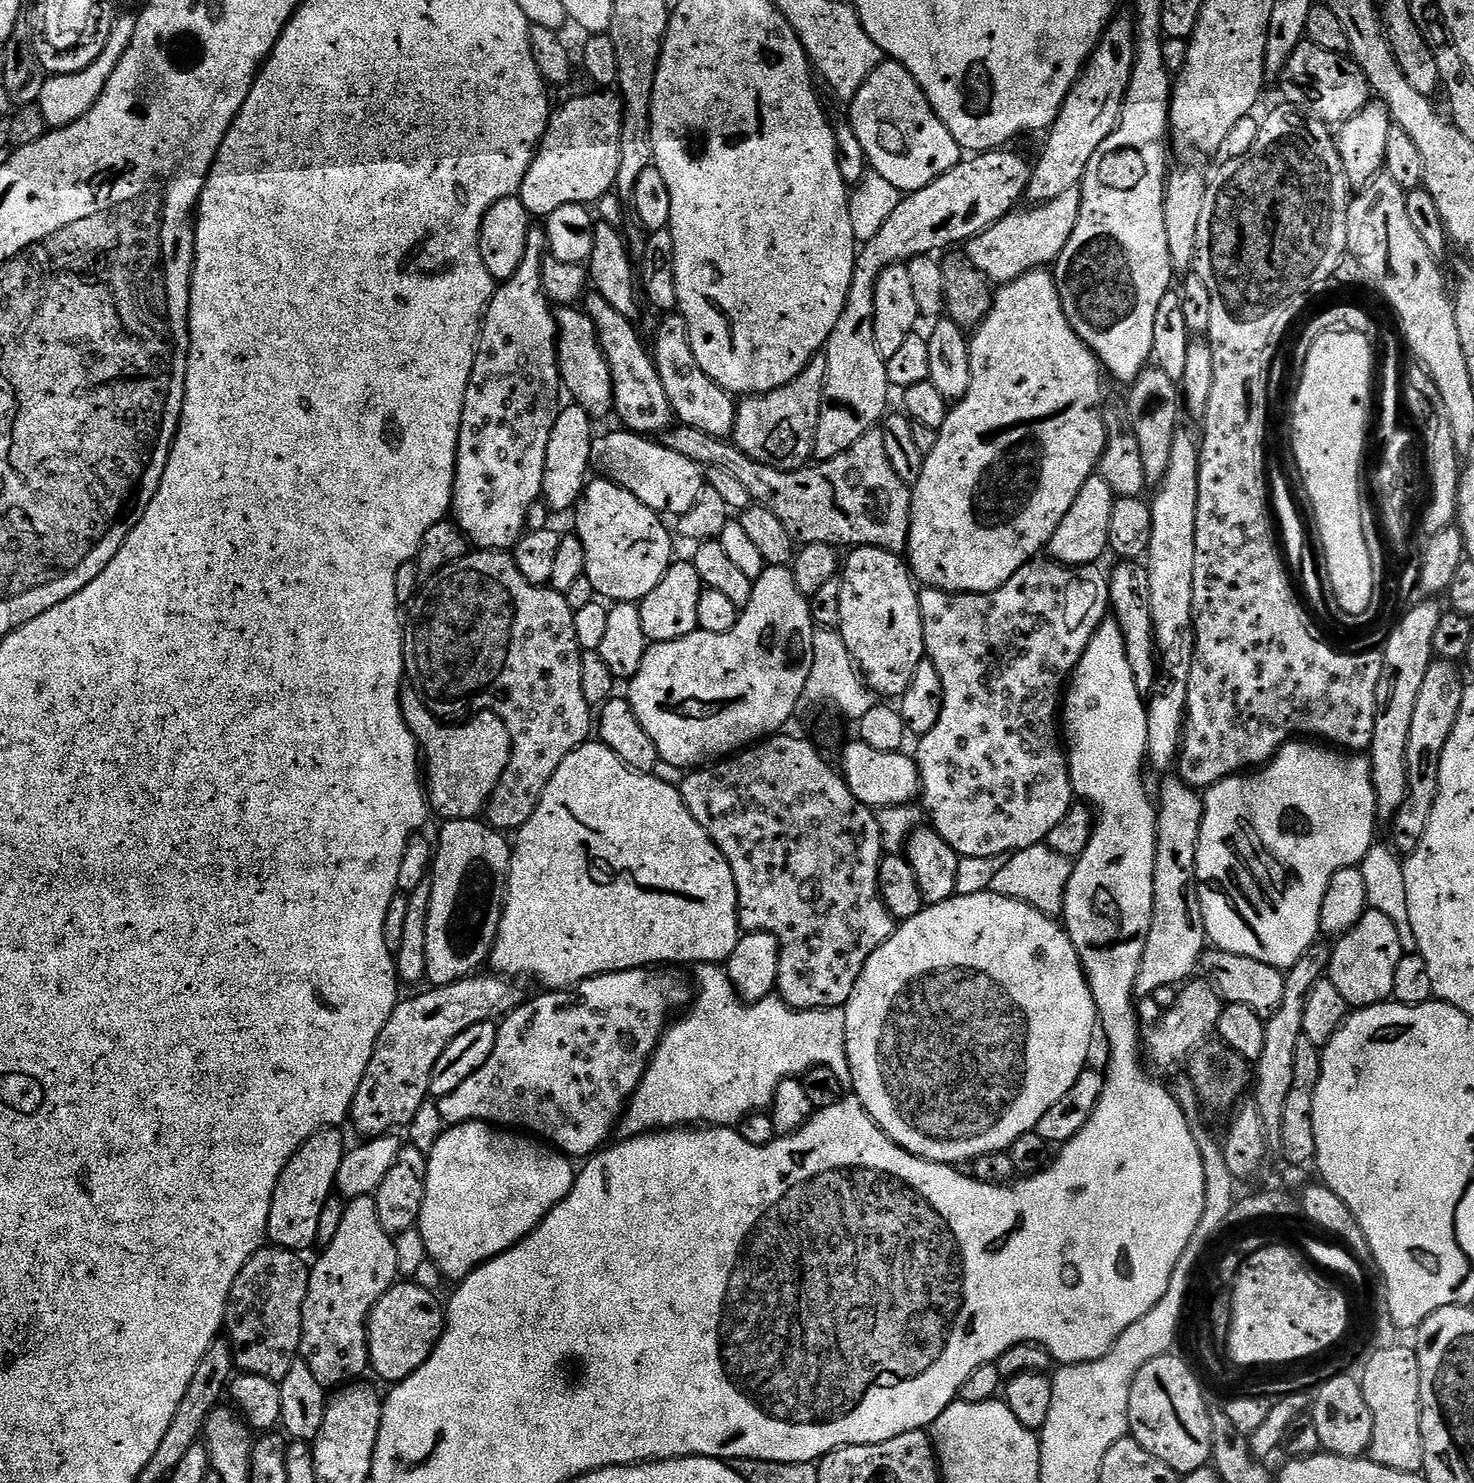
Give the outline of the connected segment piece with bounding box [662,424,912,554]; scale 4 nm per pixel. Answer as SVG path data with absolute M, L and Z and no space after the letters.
M685 424L669 427L663 433L662 443L704 470L713 468L732 475L750 494L752 501L770 510L770 514L786 526L786 534L790 534L797 545L848 544L881 548L897 554L908 547L912 488L894 474L894 466L890 466L890 458L886 455L884 434L879 427L862 434L850 450L794 472L781 472L779 468L752 460L742 454L735 443L702 434L702 430Z

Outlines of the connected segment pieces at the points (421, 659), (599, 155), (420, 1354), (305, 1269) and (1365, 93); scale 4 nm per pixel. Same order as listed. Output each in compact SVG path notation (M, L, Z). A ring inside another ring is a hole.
M472 550L457 564L451 564L433 576L419 589L418 595L412 601L406 612L406 627L404 629L404 671L411 687L424 699L424 705L436 716L441 718L460 718L463 712L492 712L506 726L512 743L510 762L498 782L494 786L494 794L488 799L486 820L497 832L512 834L526 822L530 822L530 814L538 806L550 778L554 778L554 770L562 766L562 762L575 748L581 748L589 743L594 732L594 712L589 708L586 697L582 694L582 649L578 642L578 634L574 634L574 612L568 605L567 595L556 592L550 586L541 586L526 582L518 566L512 561L511 555L504 550Z
M592 90L589 96L576 96L568 100L560 109L553 111L548 117L548 129L540 140L536 156L530 162L522 178L518 193L522 206L526 206L529 217L546 218L558 210L558 206L582 204L592 206L616 187L618 174L618 154L620 153L620 135L622 134L622 118L624 103L612 90Z
M397 1282L393 1284L390 1290L386 1290L386 1294L382 1294L382 1298L378 1298L378 1302L372 1307L372 1313L368 1315L368 1362L371 1371L373 1373L376 1371L382 1379L389 1380L389 1385L395 1386L399 1384L401 1380L411 1380L413 1374L419 1372L423 1364L432 1357L432 1351L438 1346L438 1342L441 1336L443 1336L446 1327L446 1308L442 1300L440 1304L440 1298L437 1293L426 1290L422 1286L415 1284L415 1282Z
M265 1246L253 1254L250 1262L242 1266L238 1278L234 1278L224 1322L226 1339L232 1346L232 1357L236 1368L241 1373L261 1375L262 1378L278 1382L286 1378L290 1366L299 1357L302 1338L302 1306L306 1302L310 1271L309 1265L307 1263L304 1265L304 1258L301 1253L292 1252L289 1248Z
M1301 42L1290 62L1285 66L1278 87L1289 107L1294 107L1312 120L1329 126L1339 126L1354 118L1370 102L1368 80L1355 60L1347 55L1339 56L1316 44Z

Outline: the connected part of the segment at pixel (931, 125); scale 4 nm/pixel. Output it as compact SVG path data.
M885 59L872 71L862 90L858 90L858 94L850 102L850 108L850 123L854 134L858 134L858 142L862 142L862 150L869 167L881 174L886 182L890 182L902 194L924 189L963 159L963 149L958 146L958 142L954 142L954 134L946 130L942 118L938 118L938 114L930 106L922 86L918 86L915 78L894 60Z

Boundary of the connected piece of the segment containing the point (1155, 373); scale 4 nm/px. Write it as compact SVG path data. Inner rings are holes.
M1155 366L1143 368L1129 388L1132 388L1128 392L1130 431L1142 454L1142 470L1146 472L1148 483L1156 486L1166 474L1166 466L1170 462L1170 446L1178 431L1176 419L1182 416L1182 392L1177 381Z

